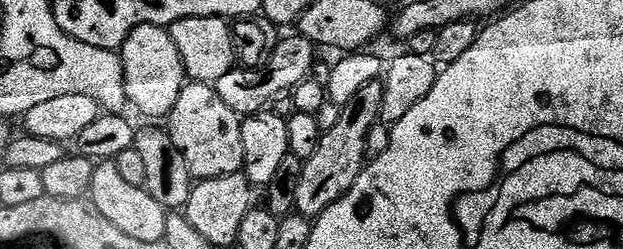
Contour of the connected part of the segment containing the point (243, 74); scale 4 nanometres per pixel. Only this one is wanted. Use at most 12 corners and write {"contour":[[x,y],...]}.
{"contour":[[278,40],[260,68],[234,68],[215,83],[239,115],[310,80],[315,46]]}

